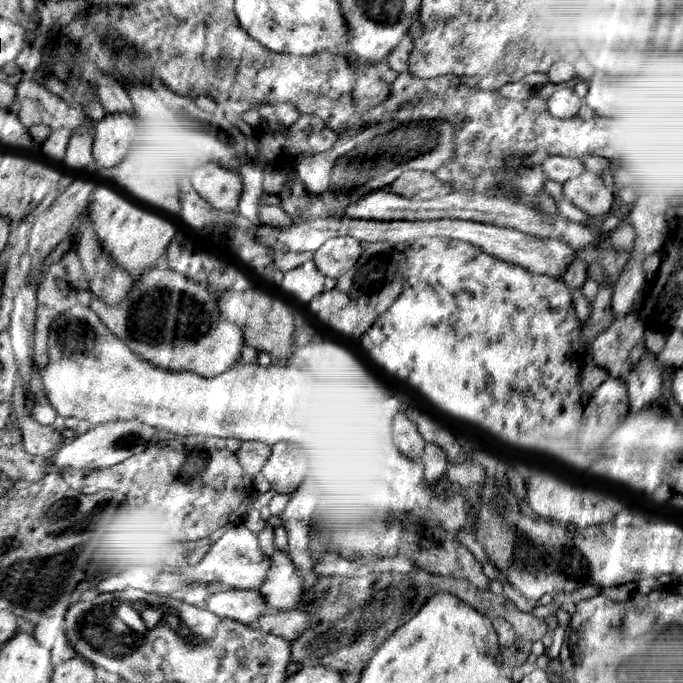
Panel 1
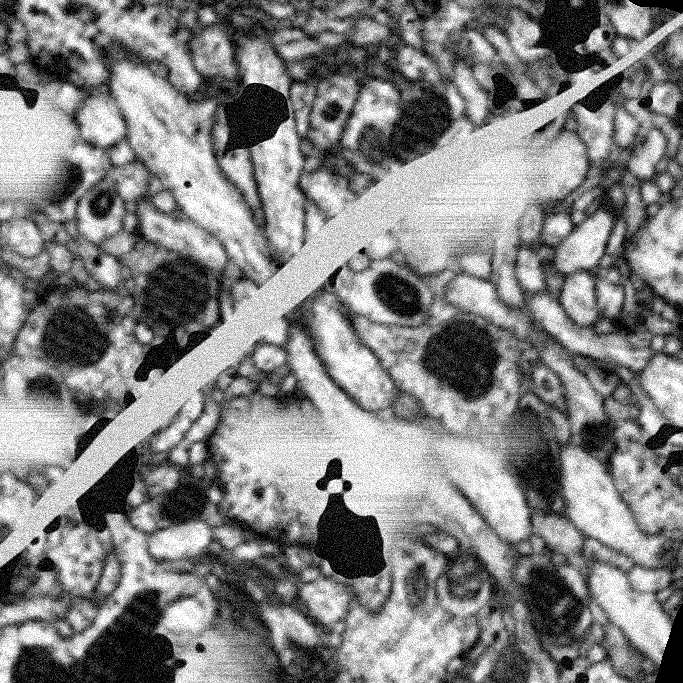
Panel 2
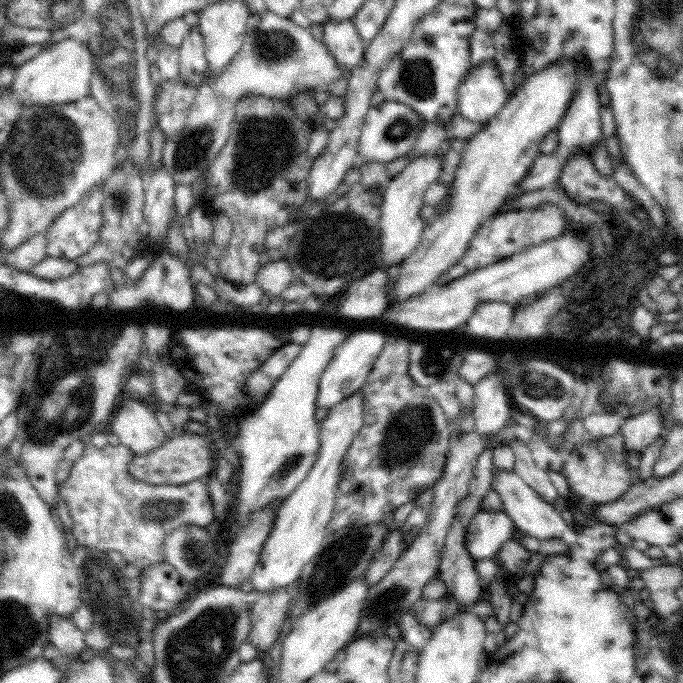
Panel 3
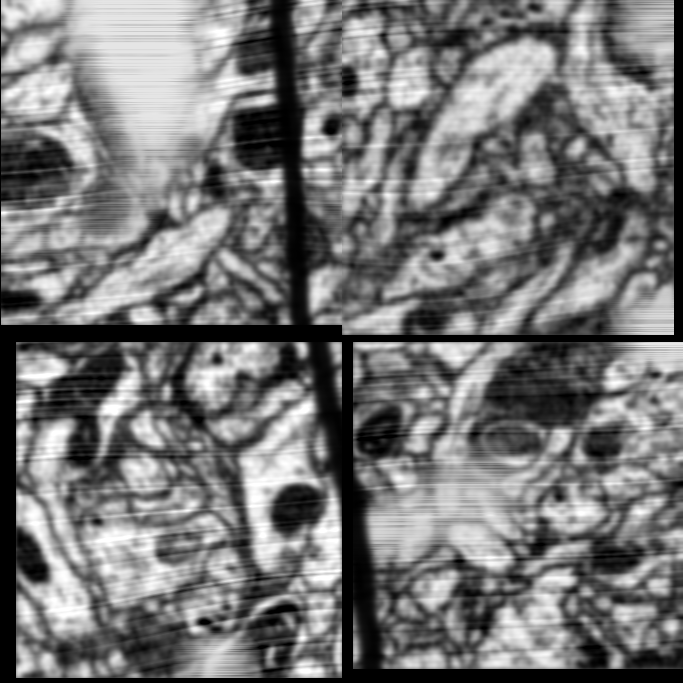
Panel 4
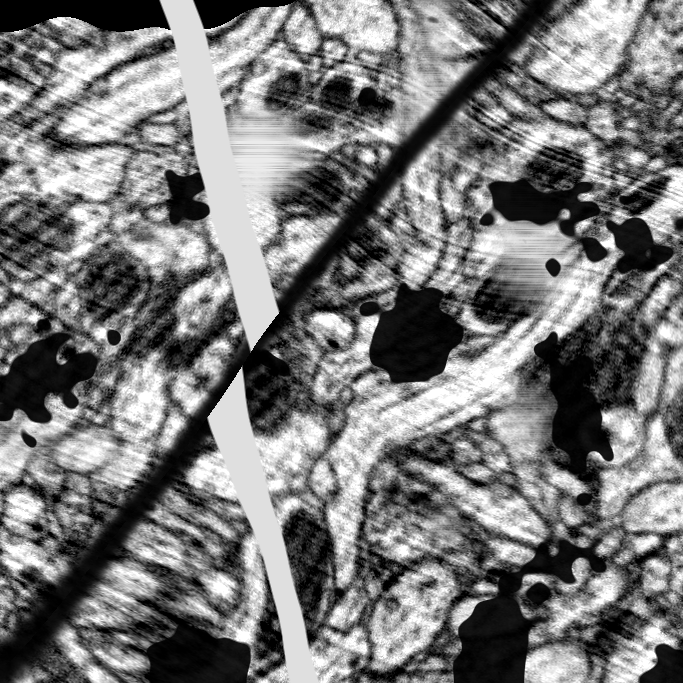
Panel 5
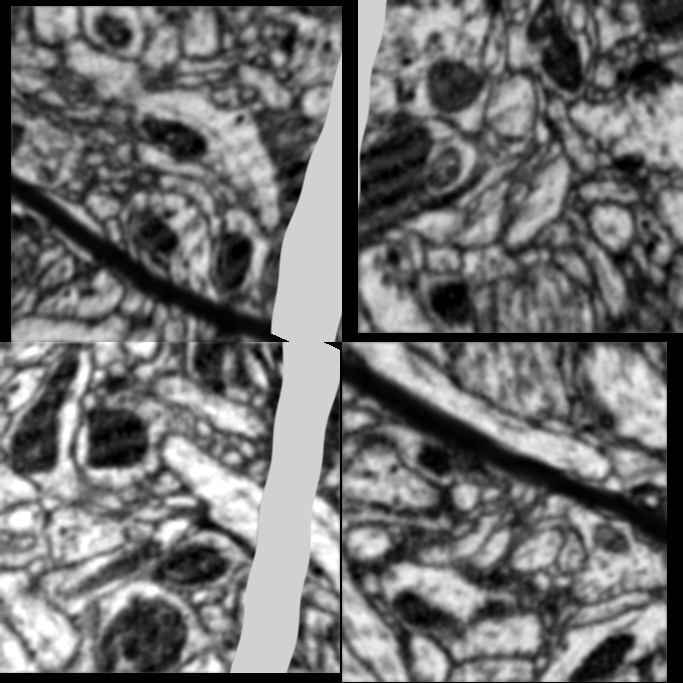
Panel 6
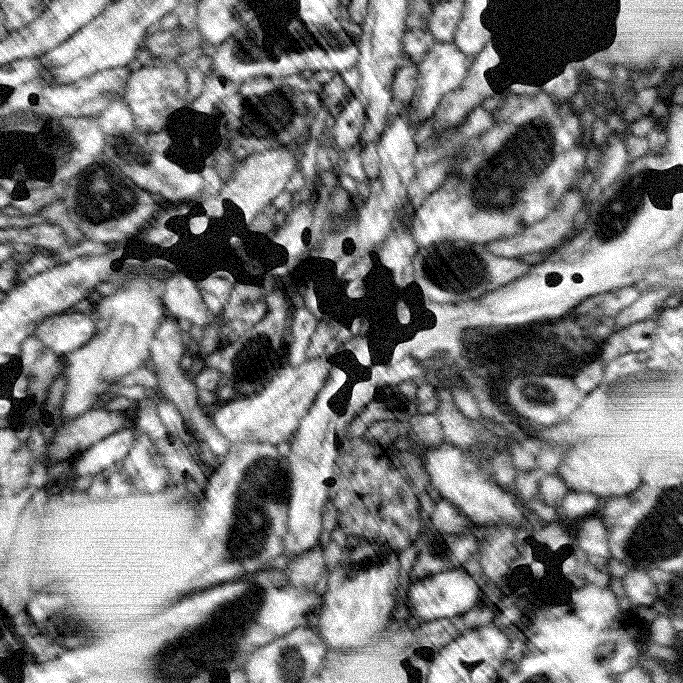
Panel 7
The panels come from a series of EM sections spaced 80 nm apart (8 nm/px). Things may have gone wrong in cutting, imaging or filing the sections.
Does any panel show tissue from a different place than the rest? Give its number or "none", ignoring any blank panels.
1

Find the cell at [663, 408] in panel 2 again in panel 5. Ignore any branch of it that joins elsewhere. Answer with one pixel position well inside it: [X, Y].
[540, 680]

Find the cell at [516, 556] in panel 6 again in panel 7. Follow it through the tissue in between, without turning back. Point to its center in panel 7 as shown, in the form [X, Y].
[143, 463]

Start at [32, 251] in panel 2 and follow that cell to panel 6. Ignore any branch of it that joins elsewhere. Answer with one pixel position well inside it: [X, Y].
[23, 386]

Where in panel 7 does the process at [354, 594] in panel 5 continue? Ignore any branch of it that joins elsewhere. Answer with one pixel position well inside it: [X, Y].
[303, 571]

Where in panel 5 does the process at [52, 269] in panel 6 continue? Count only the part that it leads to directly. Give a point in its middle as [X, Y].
[447, 36]

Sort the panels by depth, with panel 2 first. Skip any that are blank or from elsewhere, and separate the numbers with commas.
2, 3, 4, 6, 7, 5

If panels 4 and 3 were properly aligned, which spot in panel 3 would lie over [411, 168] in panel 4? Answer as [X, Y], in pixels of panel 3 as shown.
[474, 161]

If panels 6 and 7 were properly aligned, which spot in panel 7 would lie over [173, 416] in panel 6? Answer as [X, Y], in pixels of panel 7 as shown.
[297, 168]

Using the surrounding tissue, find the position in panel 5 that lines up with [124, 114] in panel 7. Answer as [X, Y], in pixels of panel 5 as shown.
[125, 192]

